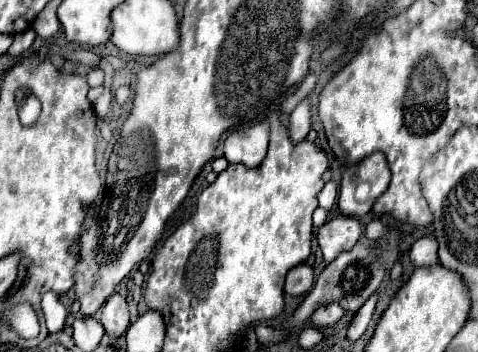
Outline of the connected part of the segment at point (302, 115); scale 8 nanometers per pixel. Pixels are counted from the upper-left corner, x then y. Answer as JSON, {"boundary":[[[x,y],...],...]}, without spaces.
{"boundary":[[[302,99],[296,105],[296,109],[292,111],[288,131],[290,131],[292,143],[300,143],[308,137],[308,131],[310,131],[310,103],[308,103],[308,99]]]}

